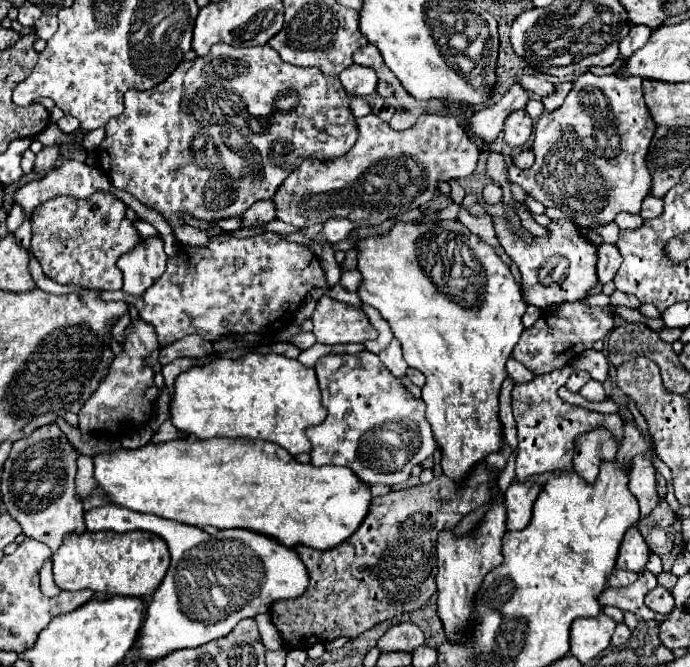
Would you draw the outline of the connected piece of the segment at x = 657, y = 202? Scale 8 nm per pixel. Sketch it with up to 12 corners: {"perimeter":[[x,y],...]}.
{"perimeter":[[648,195],[640,217],[652,219],[662,213],[662,199]]}

